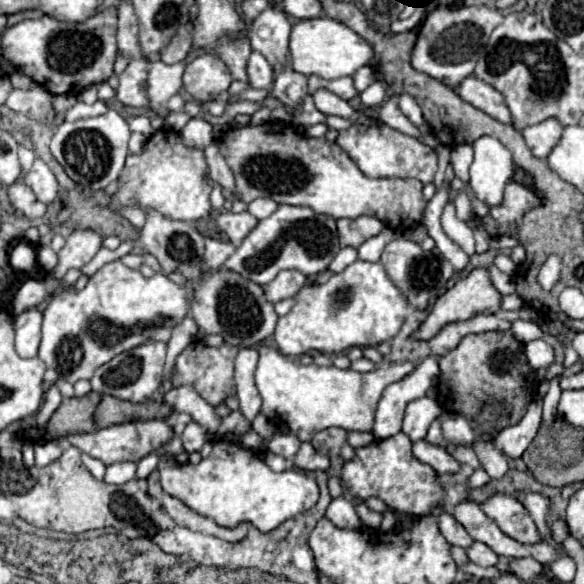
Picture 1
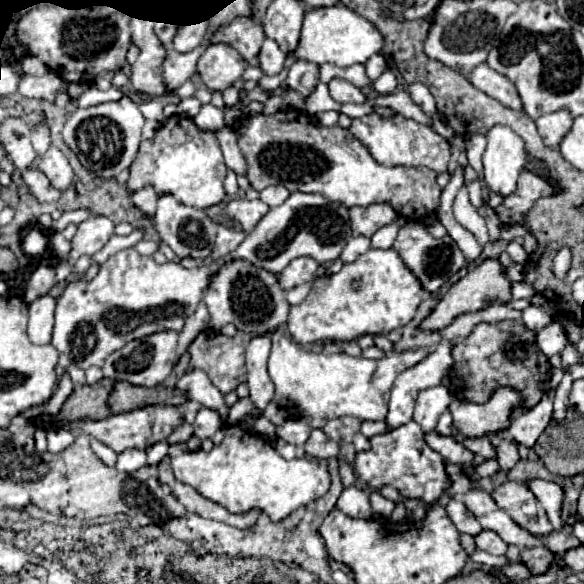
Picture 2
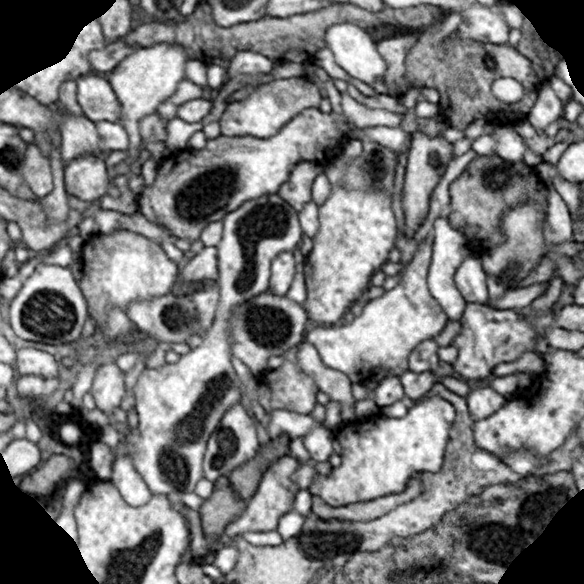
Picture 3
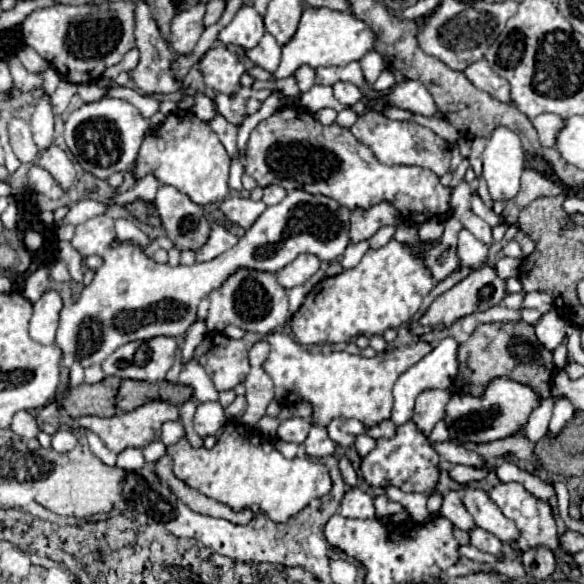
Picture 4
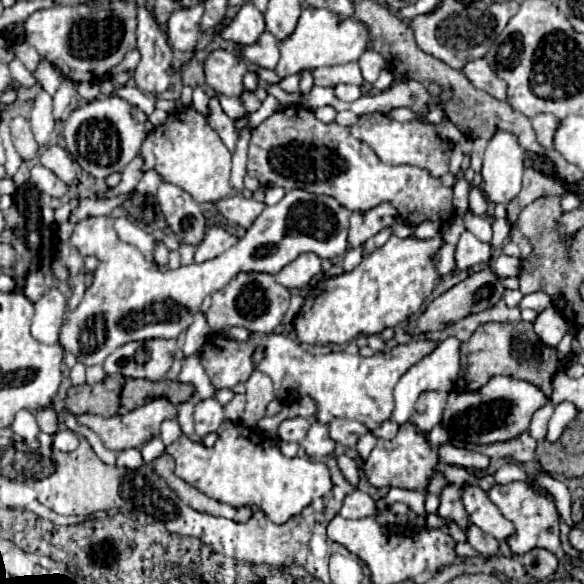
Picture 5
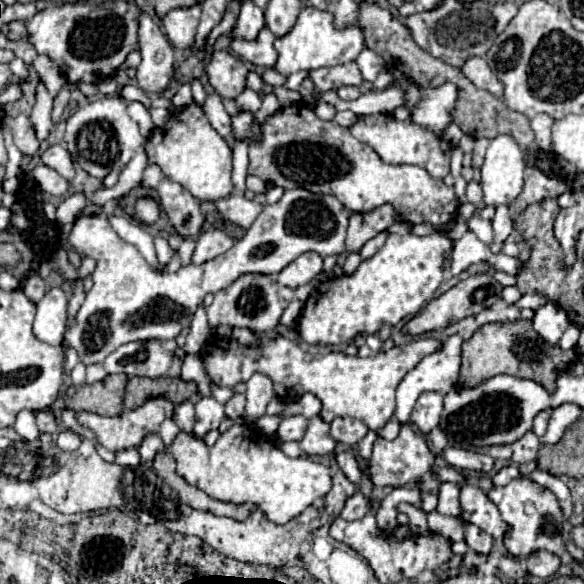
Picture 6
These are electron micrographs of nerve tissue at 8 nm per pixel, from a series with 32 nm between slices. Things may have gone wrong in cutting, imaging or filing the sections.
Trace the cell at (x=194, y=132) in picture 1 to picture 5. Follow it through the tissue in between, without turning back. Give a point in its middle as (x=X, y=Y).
(x=200, y=101)

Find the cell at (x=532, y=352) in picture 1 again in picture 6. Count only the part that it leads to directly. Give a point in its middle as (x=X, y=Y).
(x=550, y=322)

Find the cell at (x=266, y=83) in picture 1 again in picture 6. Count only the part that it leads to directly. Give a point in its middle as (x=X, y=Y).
(x=262, y=52)

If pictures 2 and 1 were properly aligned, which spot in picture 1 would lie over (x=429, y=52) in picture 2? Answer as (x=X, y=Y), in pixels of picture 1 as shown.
(x=416, y=63)

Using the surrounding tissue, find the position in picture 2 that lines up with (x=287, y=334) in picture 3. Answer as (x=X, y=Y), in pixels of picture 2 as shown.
(x=260, y=319)

